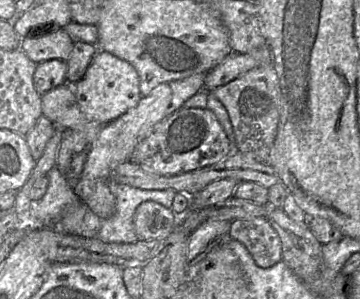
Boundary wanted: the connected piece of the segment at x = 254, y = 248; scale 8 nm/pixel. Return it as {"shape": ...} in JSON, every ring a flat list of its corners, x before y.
{"shape":[[265,217,232,220,227,236,242,243,261,268,282,260,280,238]]}

